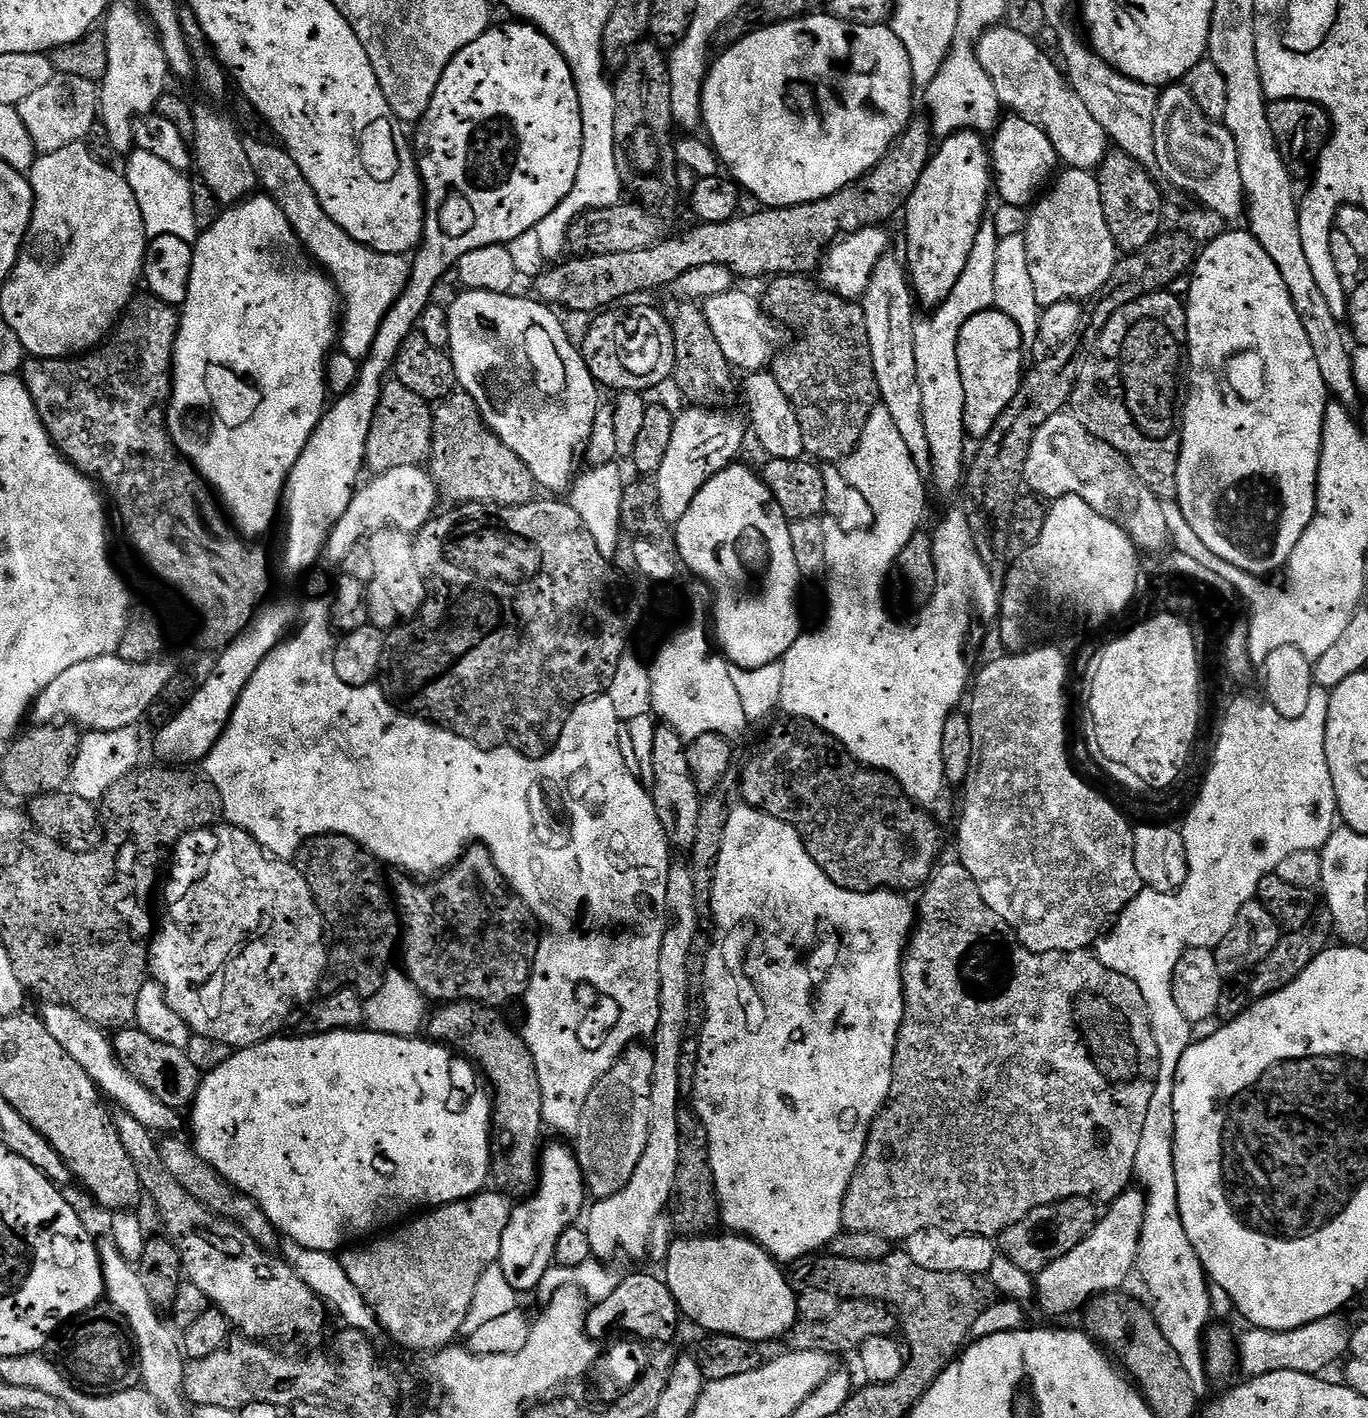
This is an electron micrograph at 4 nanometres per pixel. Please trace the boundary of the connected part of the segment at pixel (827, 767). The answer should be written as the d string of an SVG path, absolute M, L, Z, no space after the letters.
M784 718L781 724L774 725L765 734L764 741L749 754L748 761L745 762L744 769L740 772L740 796L748 803L745 805L749 809L763 810L766 814L770 814L795 828L806 846L810 858L814 858L814 862L818 862L818 866L826 874L826 878L830 878L830 882L834 882L851 892L905 890L904 888L916 887L919 889L928 883L928 878L934 871L934 863L932 864L932 820L924 813L927 811L904 793L903 788L895 778L886 772L861 764L839 742L833 740L829 732L822 730L816 724L811 724L808 720Z

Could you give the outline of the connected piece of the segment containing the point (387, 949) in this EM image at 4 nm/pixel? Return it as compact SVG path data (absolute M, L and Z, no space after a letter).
M314 836L305 840L298 853L298 867L316 899L318 910L324 919L327 939L330 941L330 972L340 976L340 984L361 994L382 990L384 978L390 971L388 963L392 951L397 951L400 925L393 897L386 884L380 881L380 868L376 857L367 852L362 845L345 836Z

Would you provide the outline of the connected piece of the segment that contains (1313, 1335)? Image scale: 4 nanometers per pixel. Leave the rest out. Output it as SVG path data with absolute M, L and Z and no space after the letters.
M1338 1311L1332 1316L1322 1318L1318 1322L1310 1322L1301 1328L1295 1328L1289 1332L1271 1332L1261 1328L1249 1327L1248 1332L1239 1333L1238 1336L1238 1368L1245 1377L1261 1376L1262 1374L1274 1374L1278 1370L1294 1370L1311 1376L1323 1373L1323 1368L1328 1368L1340 1355L1346 1352L1346 1328L1344 1332L1343 1311Z

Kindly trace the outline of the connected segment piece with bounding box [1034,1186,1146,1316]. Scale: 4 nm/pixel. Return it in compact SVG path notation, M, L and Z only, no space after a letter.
M1129 1187L1127 1191L1121 1193L1118 1199L1111 1201L1107 1205L1108 1213L1101 1215L1097 1219L1094 1230L1070 1254L1050 1262L1035 1277L1035 1303L1040 1303L1040 1308L1048 1316L1064 1316L1067 1312L1079 1313L1087 1305L1093 1296L1103 1292L1115 1292L1125 1287L1128 1275L1133 1275L1136 1259L1138 1258L1138 1246L1140 1245L1140 1235L1144 1225L1144 1215L1146 1214L1145 1193L1139 1187Z

